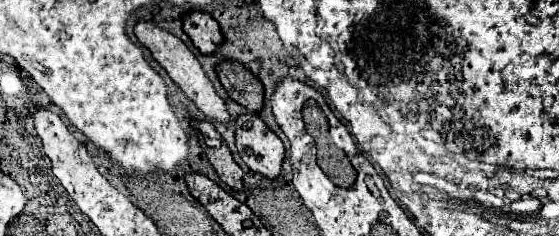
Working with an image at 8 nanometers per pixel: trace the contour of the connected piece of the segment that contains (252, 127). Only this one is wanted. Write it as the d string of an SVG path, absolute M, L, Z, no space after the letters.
M240 114L234 124L234 136L238 154L252 172L268 178L280 174L284 144L256 114Z

